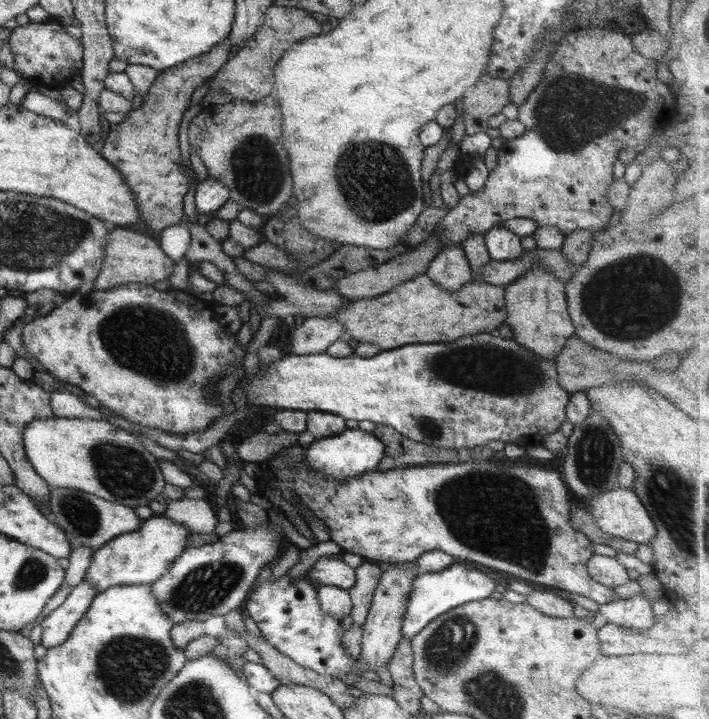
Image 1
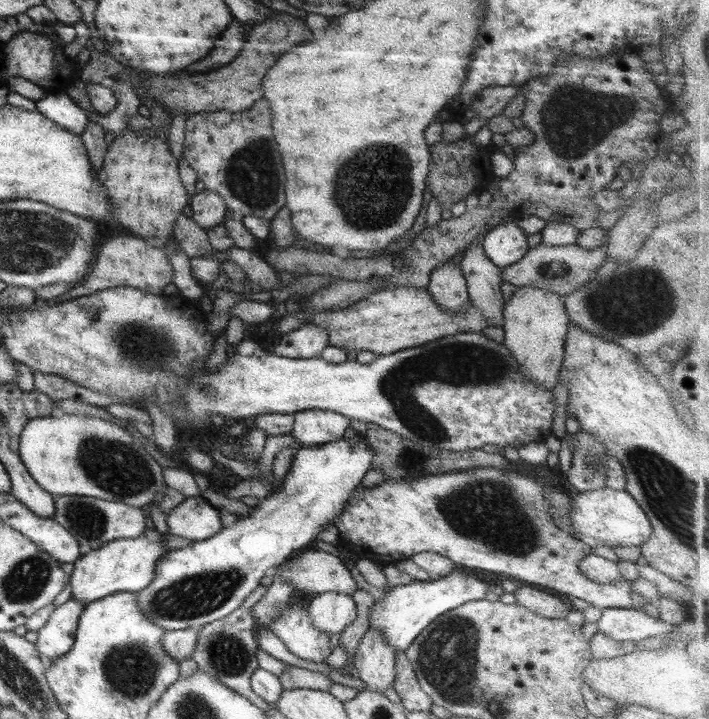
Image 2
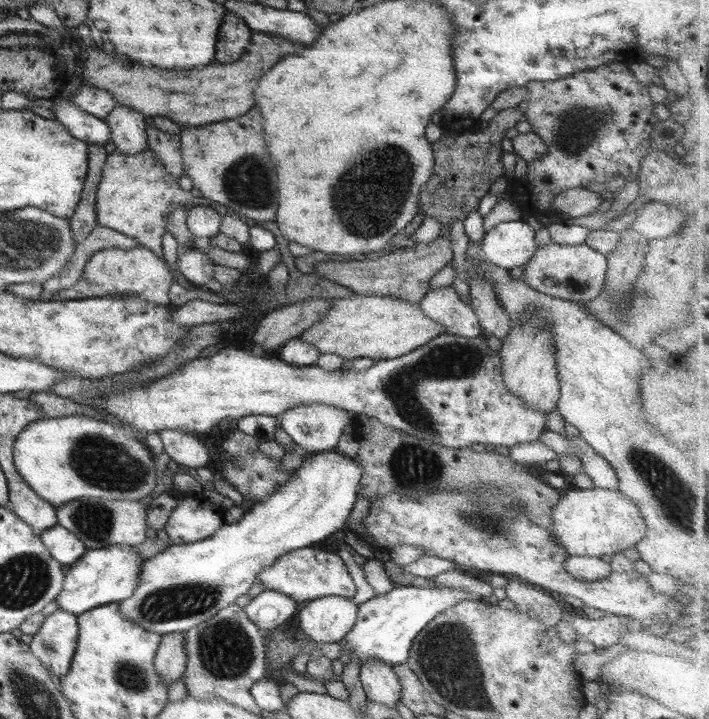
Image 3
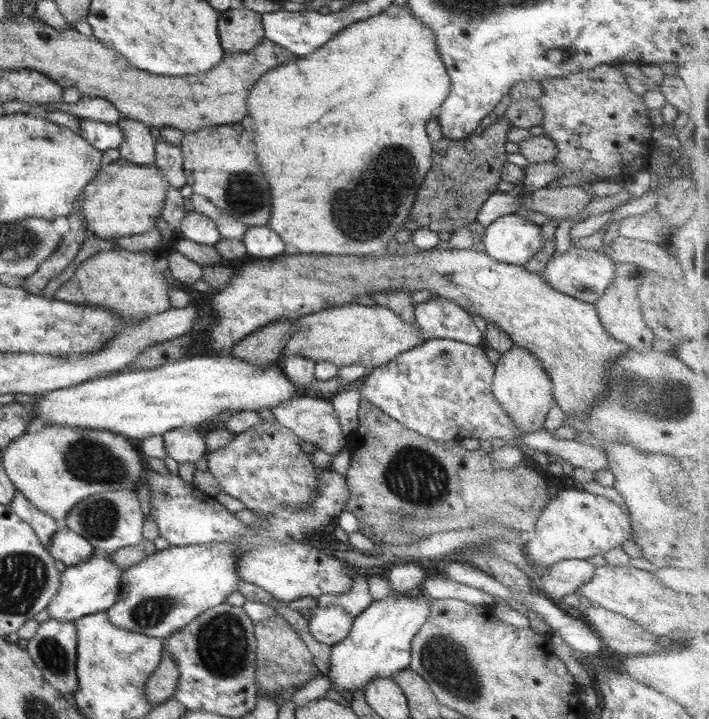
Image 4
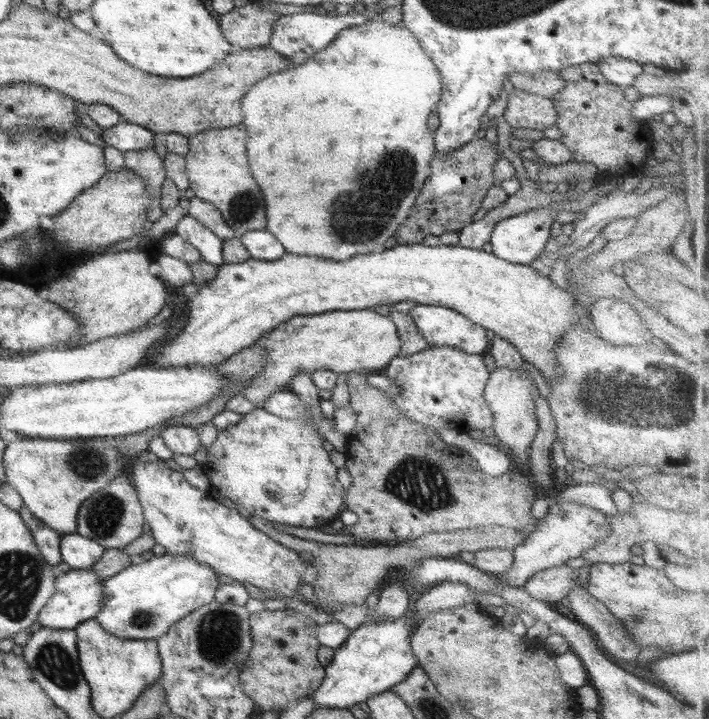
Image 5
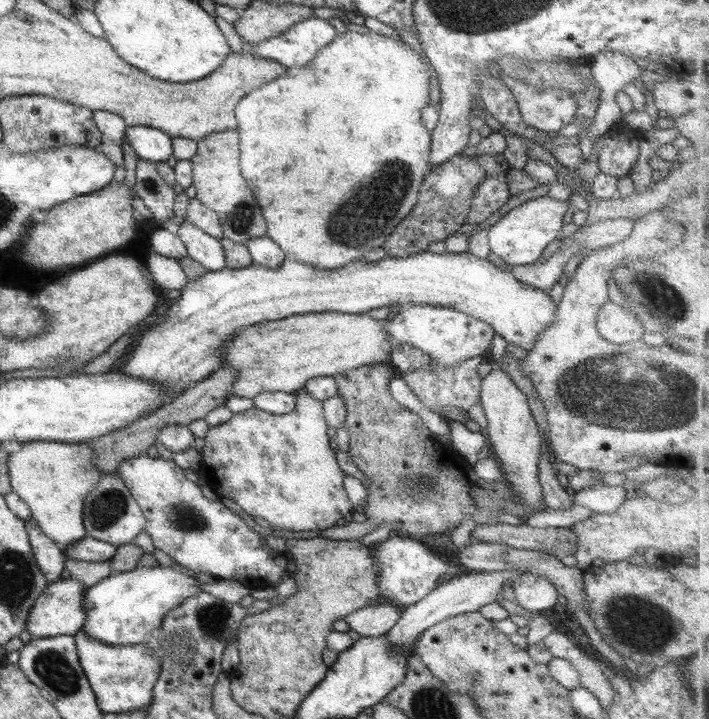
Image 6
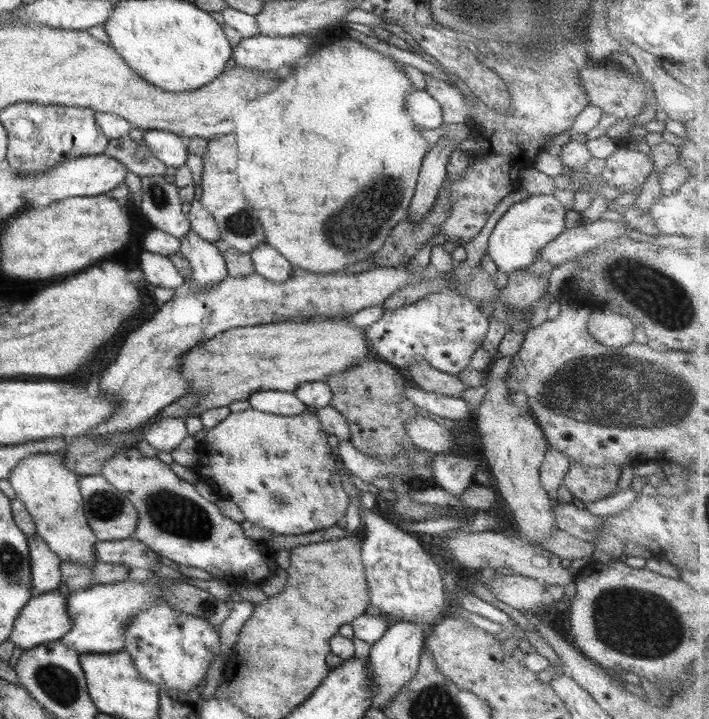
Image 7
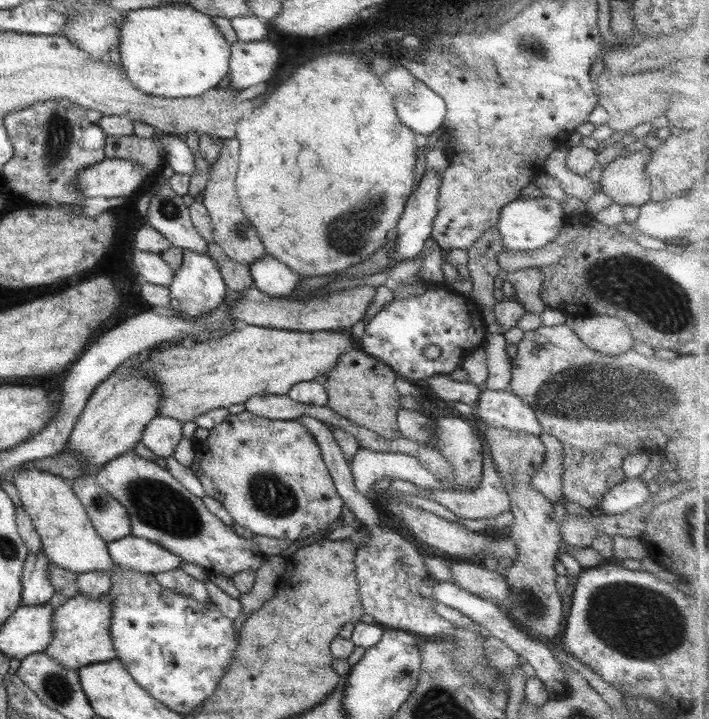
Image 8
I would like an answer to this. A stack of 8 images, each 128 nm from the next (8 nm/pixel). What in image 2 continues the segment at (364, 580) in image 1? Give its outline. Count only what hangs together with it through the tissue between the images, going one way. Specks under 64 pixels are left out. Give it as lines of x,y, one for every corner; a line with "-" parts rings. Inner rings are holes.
356,590
356,592
352,594
352,599
354,599
354,603
356,603
357,606
357,615
356,618
342,630
339,642
351,656
351,660
346,664
346,666
352,668
350,669
349,675
356,677
357,670
353,667
353,654
356,652
364,634
366,634
366,631
369,629
369,618
373,599
371,595
364,590

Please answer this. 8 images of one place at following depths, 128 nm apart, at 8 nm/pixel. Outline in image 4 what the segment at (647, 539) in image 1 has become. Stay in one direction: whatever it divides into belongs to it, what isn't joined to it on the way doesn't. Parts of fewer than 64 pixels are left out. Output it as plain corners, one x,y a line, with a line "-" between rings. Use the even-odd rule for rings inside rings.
580,488
562,490
542,509
534,531
524,534
527,541
523,553
537,568
551,567
565,560
584,560
624,544
631,536
630,527
628,513
608,498
581,491

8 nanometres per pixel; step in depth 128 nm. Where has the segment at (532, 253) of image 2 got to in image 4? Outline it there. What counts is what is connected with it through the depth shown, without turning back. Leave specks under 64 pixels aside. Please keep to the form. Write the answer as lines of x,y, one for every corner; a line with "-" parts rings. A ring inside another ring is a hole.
572,244
566,252
555,251
550,262
539,274
554,290
580,299
582,302
593,304
612,284
615,277
615,266
616,264
602,250
578,248

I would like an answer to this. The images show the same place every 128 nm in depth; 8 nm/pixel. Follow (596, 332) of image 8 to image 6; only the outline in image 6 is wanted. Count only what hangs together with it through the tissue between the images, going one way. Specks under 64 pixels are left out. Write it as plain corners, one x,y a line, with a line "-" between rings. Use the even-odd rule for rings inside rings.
607,300
600,307
597,314
597,329
608,341
614,344
628,344
628,342
642,340
645,328
635,313
628,311
622,304

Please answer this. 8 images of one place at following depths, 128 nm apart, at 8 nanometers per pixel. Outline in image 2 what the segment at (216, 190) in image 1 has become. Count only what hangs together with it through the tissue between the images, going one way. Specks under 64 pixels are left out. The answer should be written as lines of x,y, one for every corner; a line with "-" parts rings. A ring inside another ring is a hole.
206,188
194,195
188,206
190,218
204,230
222,223
228,209
227,204
218,193

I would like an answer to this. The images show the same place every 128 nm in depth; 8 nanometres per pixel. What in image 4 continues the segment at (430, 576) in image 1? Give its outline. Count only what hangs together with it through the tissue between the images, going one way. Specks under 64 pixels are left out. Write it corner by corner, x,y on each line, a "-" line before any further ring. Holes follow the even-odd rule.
422,596
384,598
372,602
362,614
353,618
353,623
344,640
331,646
329,673
325,676
330,689
353,692
362,689
373,678
391,677
395,672
409,667
411,642
427,621
431,602

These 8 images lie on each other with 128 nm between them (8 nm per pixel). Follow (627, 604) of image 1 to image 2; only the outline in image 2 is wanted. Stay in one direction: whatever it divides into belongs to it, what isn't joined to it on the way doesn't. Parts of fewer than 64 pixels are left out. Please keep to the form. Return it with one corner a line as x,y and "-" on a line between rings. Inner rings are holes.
603,609
597,622
597,632
614,640
644,640
667,631
664,621
646,613
644,609

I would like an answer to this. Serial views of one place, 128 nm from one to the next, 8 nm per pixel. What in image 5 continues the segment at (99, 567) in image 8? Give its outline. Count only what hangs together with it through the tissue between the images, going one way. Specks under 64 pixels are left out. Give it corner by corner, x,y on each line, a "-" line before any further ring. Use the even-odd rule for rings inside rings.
24,437
9,443
4,451
7,484
20,494
32,515
54,532
76,534
80,505
116,476
127,473
130,460
120,458
116,444
108,437
65,441

